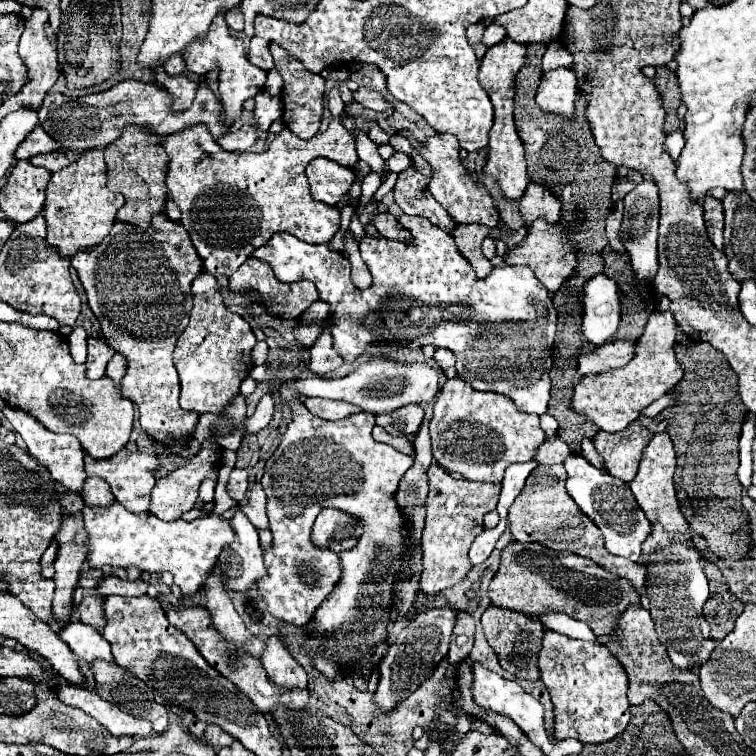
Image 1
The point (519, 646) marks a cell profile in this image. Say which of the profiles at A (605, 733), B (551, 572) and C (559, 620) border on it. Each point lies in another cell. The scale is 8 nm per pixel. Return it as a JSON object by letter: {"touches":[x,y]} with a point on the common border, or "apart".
{"A":{"touches":[537,655]},"B":{"touches":[514,610]},"C":{"touches":[542,623]}}

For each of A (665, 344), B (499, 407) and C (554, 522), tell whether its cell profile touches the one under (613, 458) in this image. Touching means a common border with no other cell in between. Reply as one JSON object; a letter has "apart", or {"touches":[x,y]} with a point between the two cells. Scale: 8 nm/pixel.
{"A":{"touches":[617,431]},"B":"apart","C":"apart"}

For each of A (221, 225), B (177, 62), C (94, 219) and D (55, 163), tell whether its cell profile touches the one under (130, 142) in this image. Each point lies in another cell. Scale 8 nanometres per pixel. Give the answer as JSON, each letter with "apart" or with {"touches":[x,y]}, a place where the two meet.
{"A":{"touches":[166,167]},"B":"apart","C":{"touches":[108,187]},"D":"apart"}

